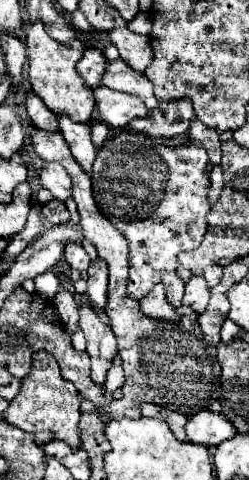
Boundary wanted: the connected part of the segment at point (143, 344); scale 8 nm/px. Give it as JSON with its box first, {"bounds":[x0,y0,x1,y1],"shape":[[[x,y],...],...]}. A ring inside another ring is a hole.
{"bounds":[30,125,220,419],"shape":[[[30,125],[30,139],[34,153],[44,161],[58,161],[72,179],[72,197],[78,205],[80,225],[84,229],[84,237],[92,241],[98,249],[98,255],[108,263],[108,299],[106,299],[106,315],[110,319],[110,327],[118,341],[118,355],[122,357],[122,367],[126,381],[122,385],[122,399],[112,401],[108,405],[110,419],[118,417],[140,417],[136,413],[136,405],[142,401],[166,407],[170,411],[178,411],[184,415],[194,415],[202,409],[208,409],[212,401],[220,395],[220,363],[216,359],[216,347],[202,339],[202,331],[198,321],[190,317],[182,317],[178,323],[170,323],[166,319],[150,319],[140,311],[138,301],[130,299],[126,293],[128,283],[128,243],[118,233],[118,229],[108,221],[94,203],[90,177],[80,169],[74,161],[62,133],[46,135],[46,131],[36,131]]]}

